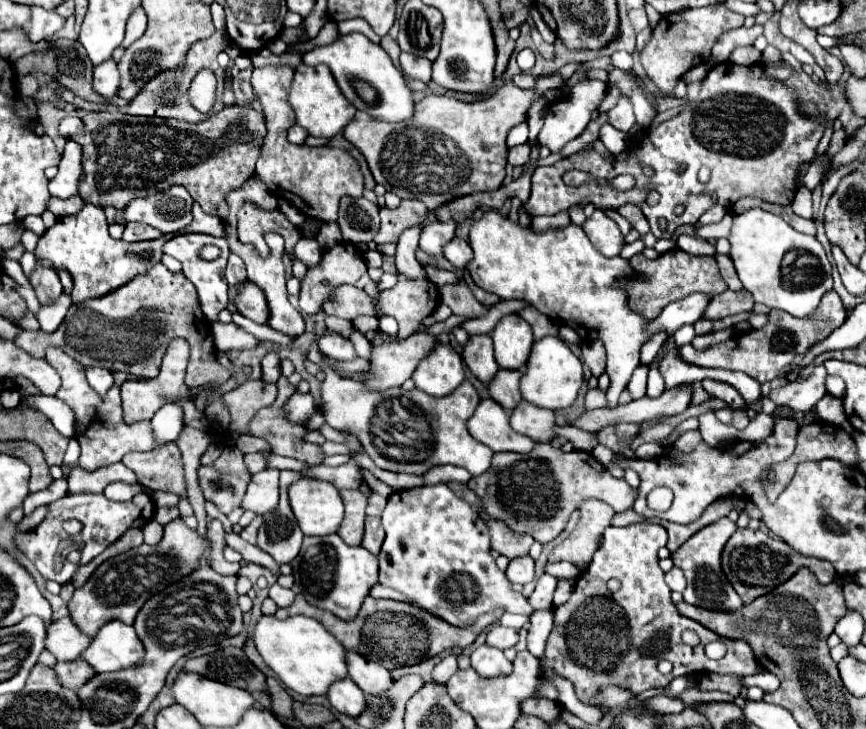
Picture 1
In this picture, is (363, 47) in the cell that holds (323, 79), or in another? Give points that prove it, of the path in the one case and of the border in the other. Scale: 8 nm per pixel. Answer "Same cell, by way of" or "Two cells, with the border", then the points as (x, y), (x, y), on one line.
Two cells, with the border (303, 63), (313, 66), (327, 64), (341, 92), (343, 92), (345, 98), (353, 106), (358, 108), (358, 111)

